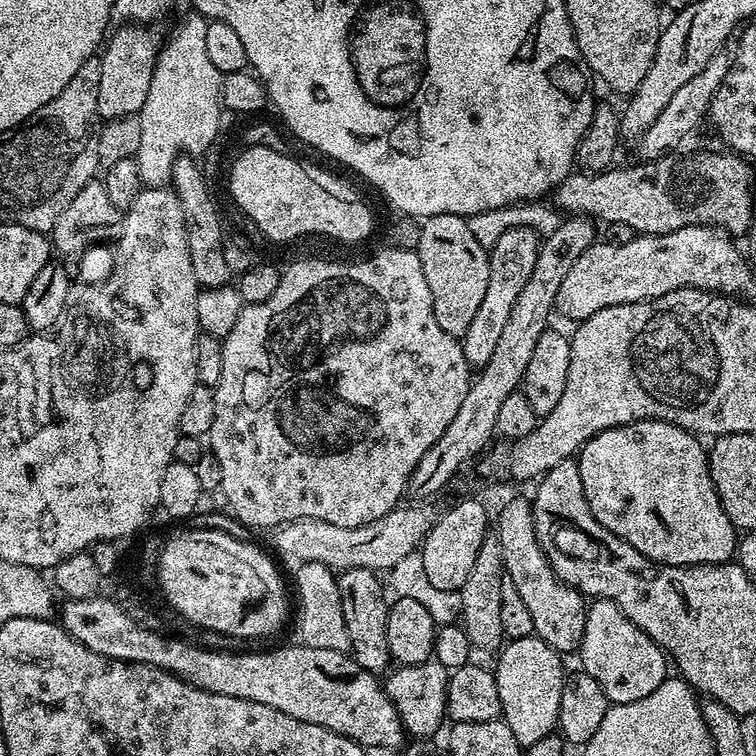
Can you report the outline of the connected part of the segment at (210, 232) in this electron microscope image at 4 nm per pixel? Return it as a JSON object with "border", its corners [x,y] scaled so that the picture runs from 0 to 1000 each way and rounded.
{"border":[[[245,204],[230,214],[225,247],[231,254],[241,272],[241,288],[246,304],[245,324],[251,331],[251,352],[257,357],[257,368],[266,382],[295,381],[308,369],[304,352],[299,352],[299,311],[291,298],[291,280],[286,276],[286,265],[265,229],[265,222],[255,208]]]}

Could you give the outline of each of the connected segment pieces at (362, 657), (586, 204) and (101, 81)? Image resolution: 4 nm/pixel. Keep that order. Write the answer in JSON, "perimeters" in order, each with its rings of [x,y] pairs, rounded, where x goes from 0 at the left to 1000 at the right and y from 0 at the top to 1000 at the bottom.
{"perimeters":[[[[458,751],[444,765],[447,786],[452,791],[452,817],[458,817],[458,839],[463,839],[463,866],[474,881],[493,892],[512,890],[520,877],[516,849],[511,849],[516,794],[508,790],[503,766],[499,758],[487,751]]],[[[951,198],[952,201],[915,201],[911,206],[899,206],[901,204],[885,204],[876,206],[870,212],[861,214],[840,214],[832,222],[819,222],[819,220],[811,220],[802,228],[784,228],[779,230],[772,225],[762,225],[751,231],[733,250],[733,261],[735,259],[734,274],[737,276],[747,275],[747,282],[761,283],[765,286],[776,286],[784,292],[795,294],[800,298],[811,296],[812,294],[823,294],[827,299],[833,299],[837,308],[848,312],[880,312],[886,310],[892,304],[897,304],[902,299],[913,299],[914,296],[927,296],[935,302],[950,302],[954,307],[962,307],[964,312],[970,315],[979,315],[988,308],[991,299],[997,294],[997,286],[995,286],[995,222],[988,210],[978,204],[970,204],[963,198]]],[[[169,29],[142,49],[131,70],[135,98],[130,103],[130,155],[134,160],[179,153],[188,146],[214,62],[214,48],[201,37],[205,36],[192,34],[185,29]]]]}

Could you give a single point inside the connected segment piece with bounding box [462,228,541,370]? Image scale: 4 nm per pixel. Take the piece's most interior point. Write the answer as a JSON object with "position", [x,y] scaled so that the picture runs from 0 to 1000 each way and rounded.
{"position":[677,341]}

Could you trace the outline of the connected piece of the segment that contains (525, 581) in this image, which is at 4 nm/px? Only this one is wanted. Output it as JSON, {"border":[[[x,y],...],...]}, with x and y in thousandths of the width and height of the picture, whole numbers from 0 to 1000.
{"border":[[[672,661],[661,684],[655,684],[653,706],[664,722],[664,743],[667,761],[680,770],[680,776],[690,790],[705,820],[705,837],[717,844],[733,861],[742,865],[761,864],[770,849],[770,839],[775,828],[778,799],[772,784],[751,772],[745,772],[733,759],[722,733],[709,710],[704,668],[694,661]]]}

